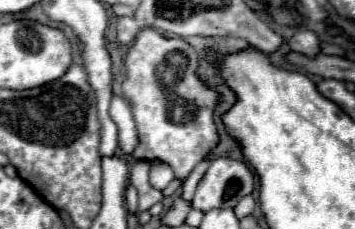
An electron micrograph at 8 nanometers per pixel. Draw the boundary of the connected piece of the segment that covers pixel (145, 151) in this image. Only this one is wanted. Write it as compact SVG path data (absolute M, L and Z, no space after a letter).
M143 29L125 55L127 79L123 81L123 95L131 101L139 135L133 157L139 161L163 161L179 179L185 179L219 141L213 123L217 91L201 85L195 75L197 63L199 55L191 45L183 39L165 39L155 29Z

